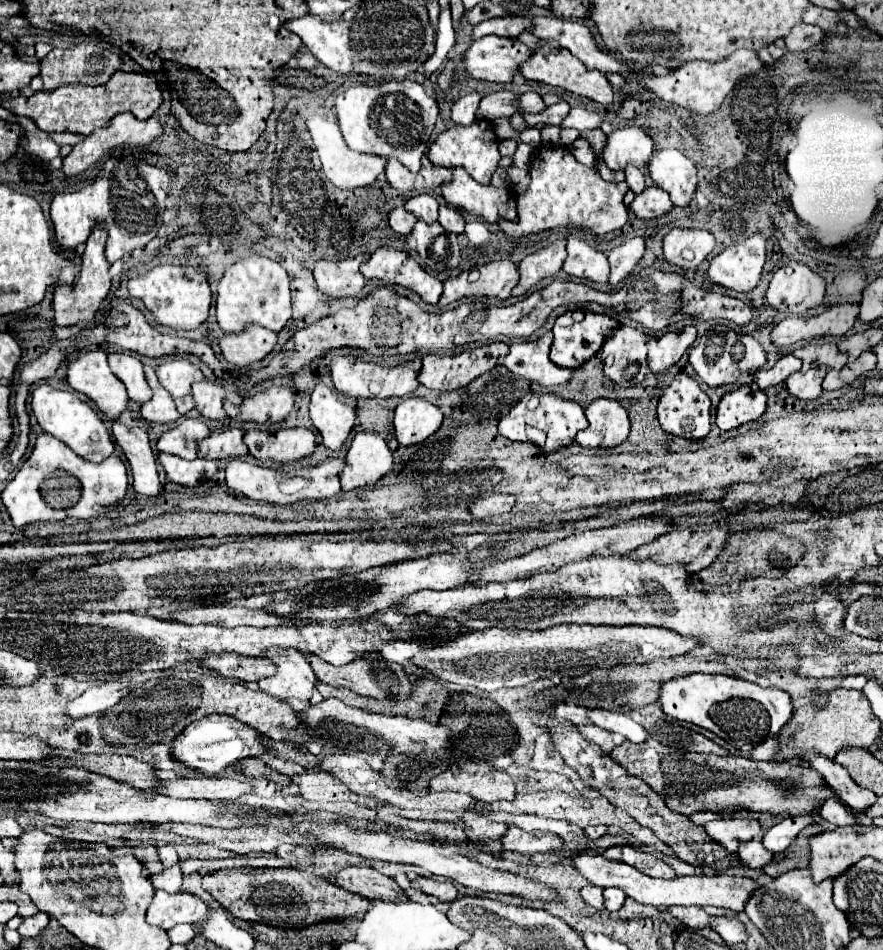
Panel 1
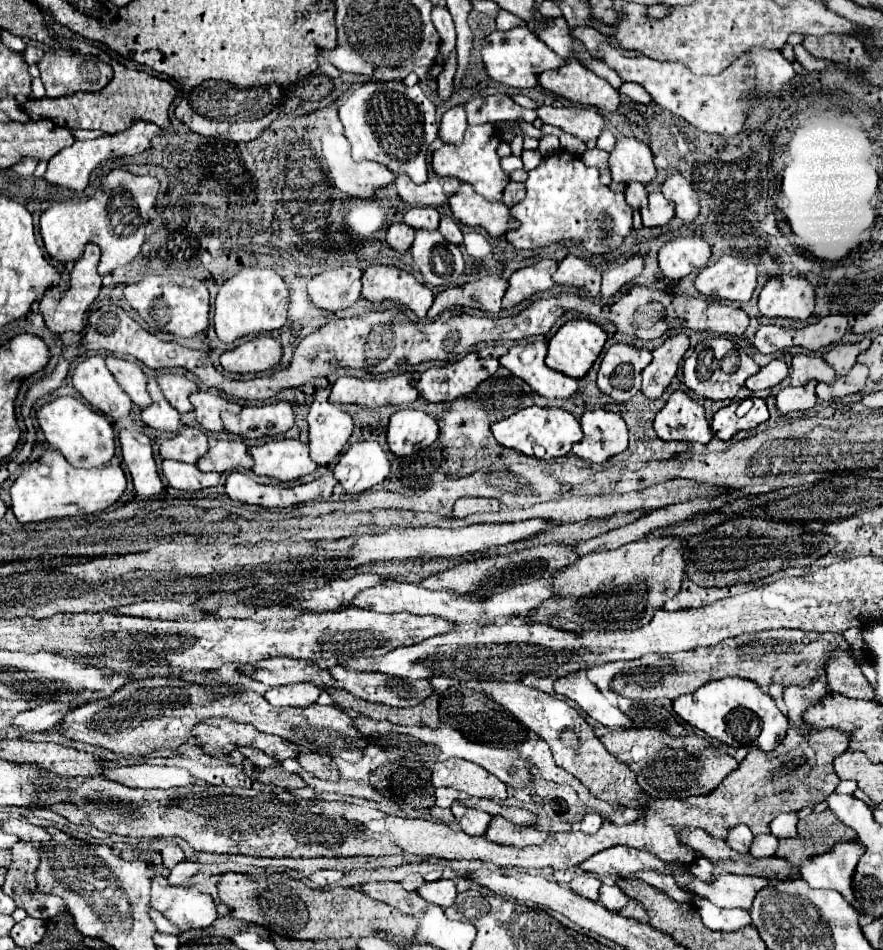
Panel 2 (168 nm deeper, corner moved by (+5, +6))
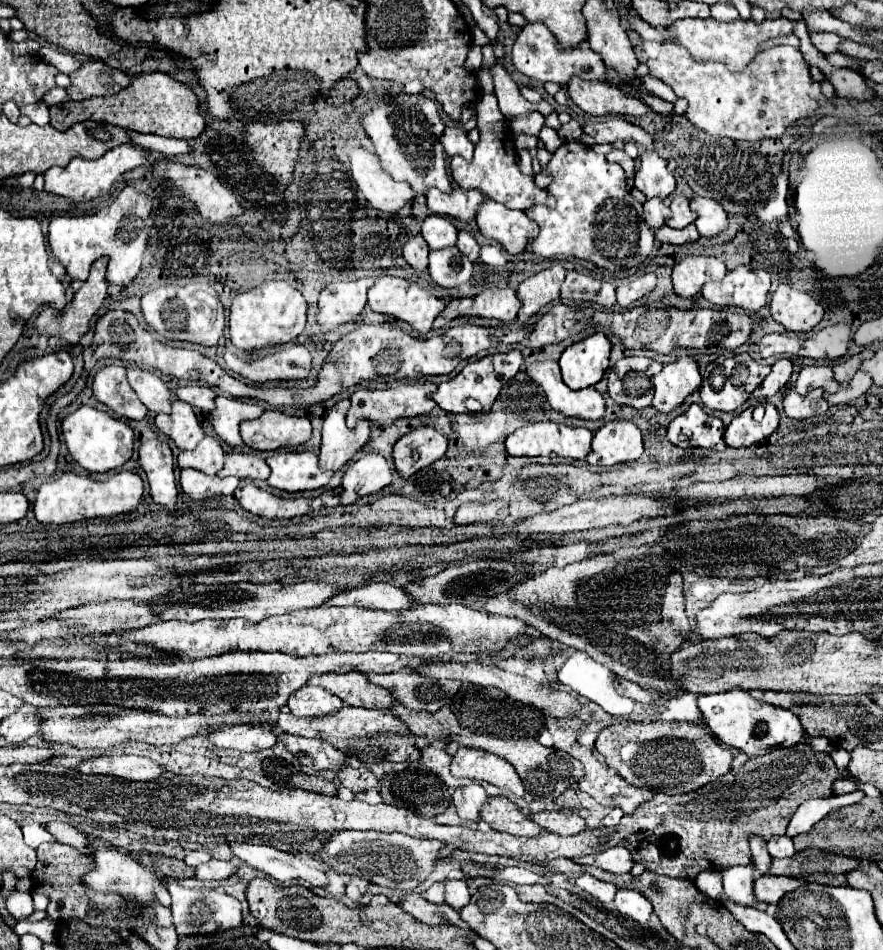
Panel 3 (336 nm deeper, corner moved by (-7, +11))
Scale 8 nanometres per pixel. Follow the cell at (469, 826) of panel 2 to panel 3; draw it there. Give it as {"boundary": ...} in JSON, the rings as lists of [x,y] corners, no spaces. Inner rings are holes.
{"boundary":[[[470,783],[464,787],[458,787],[452,795],[452,803],[456,805],[456,811],[462,819],[478,821],[480,819],[480,809],[486,805],[488,795],[482,785]]]}

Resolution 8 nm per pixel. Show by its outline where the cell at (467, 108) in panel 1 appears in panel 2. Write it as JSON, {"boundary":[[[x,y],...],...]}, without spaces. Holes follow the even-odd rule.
{"boundary":[[[464,104],[452,106],[442,116],[440,140],[442,142],[450,142],[450,144],[460,144],[466,126],[468,126],[468,122],[466,122],[466,108],[464,108]]]}

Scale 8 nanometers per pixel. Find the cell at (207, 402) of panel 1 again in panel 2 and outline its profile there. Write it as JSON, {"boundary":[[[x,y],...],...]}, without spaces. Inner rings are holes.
{"boundary":[[[204,390],[190,394],[190,402],[194,406],[196,420],[202,424],[204,430],[212,430],[212,432],[222,430],[220,414],[224,410],[230,410],[230,412],[240,412],[242,410],[242,406],[238,402],[232,402],[232,400],[228,400],[220,394],[204,392]]]}

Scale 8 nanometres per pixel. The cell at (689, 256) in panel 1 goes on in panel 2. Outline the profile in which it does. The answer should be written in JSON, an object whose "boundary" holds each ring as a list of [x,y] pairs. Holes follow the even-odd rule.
{"boundary":[[[678,234],[658,250],[660,270],[670,280],[680,280],[694,272],[696,268],[702,268],[708,262],[708,258],[710,246],[698,234],[692,236]]]}

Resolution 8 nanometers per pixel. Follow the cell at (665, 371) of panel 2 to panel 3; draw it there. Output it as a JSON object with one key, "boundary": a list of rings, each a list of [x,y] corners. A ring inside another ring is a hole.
{"boundary":[[[680,357],[678,361],[664,365],[660,375],[654,377],[654,401],[652,407],[662,413],[670,413],[684,403],[684,399],[700,389],[702,377],[698,365],[690,357]]]}

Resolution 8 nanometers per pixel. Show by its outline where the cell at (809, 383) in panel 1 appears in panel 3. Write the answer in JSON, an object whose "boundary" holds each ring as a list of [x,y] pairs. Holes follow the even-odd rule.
{"boundary":[[[794,389],[788,391],[788,395],[784,397],[784,413],[790,419],[810,419],[810,417],[818,417],[824,415],[828,411],[828,403],[822,397],[822,389],[810,391],[810,395],[802,397],[798,395]]]}

